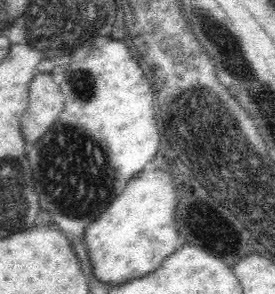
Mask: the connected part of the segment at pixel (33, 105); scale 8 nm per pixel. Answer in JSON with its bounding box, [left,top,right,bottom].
[21,71,65,141]

